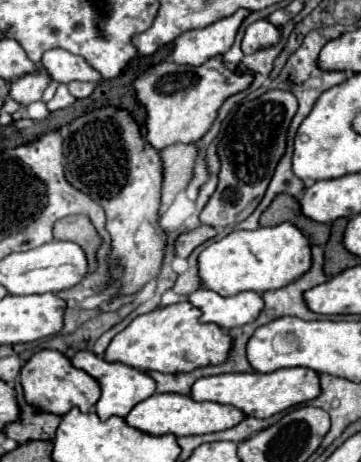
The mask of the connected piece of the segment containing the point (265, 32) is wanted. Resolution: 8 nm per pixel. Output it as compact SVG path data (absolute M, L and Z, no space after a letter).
M258 20L246 28L242 50L244 54L252 54L256 50L278 44L280 38L282 38L282 30L278 26L274 26L270 20Z

